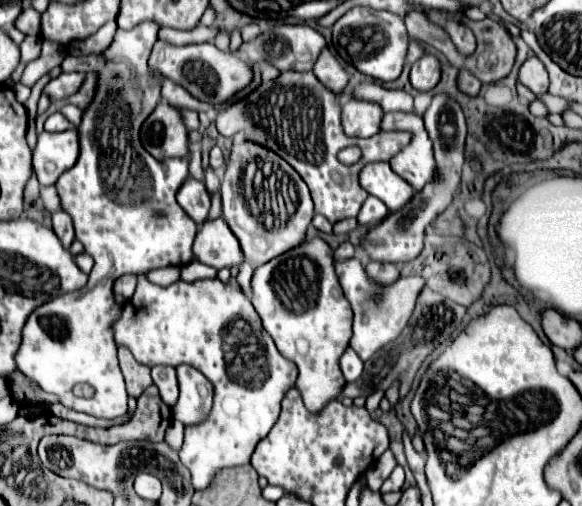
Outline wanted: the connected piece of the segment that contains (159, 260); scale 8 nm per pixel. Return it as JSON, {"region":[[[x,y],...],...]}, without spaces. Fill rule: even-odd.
{"region":[[[152,20],[140,22],[132,30],[118,28],[112,44],[106,50],[98,54],[88,54],[88,58],[66,56],[62,62],[62,72],[74,72],[74,70],[96,72],[94,98],[84,110],[82,122],[76,128],[78,142],[80,142],[78,162],[70,170],[66,170],[56,182],[56,188],[62,200],[62,210],[70,212],[74,220],[76,240],[80,240],[84,244],[84,252],[94,258],[94,268],[90,272],[90,280],[84,286],[84,290],[72,292],[72,296],[62,296],[60,300],[50,300],[48,304],[42,304],[38,312],[34,312],[28,318],[28,324],[24,326],[24,332],[22,332],[20,352],[16,354],[16,366],[30,380],[38,382],[44,388],[44,392],[56,394],[64,406],[74,408],[78,412],[86,412],[96,418],[118,418],[118,416],[124,416],[128,410],[126,384],[118,368],[116,346],[114,346],[112,328],[110,328],[112,320],[116,320],[116,314],[120,314],[120,306],[114,302],[112,284],[124,274],[148,274],[150,270],[156,270],[156,268],[186,266],[196,260],[196,254],[192,252],[192,244],[194,244],[198,226],[176,204],[176,192],[190,176],[188,160],[166,158],[158,162],[146,152],[146,148],[142,148],[142,142],[140,142],[140,128],[156,108],[160,100],[160,88],[162,88],[162,74],[150,68],[148,64],[152,46],[158,40],[158,30],[160,26]],[[152,210],[160,210],[162,214],[152,216]],[[76,382],[90,384],[94,388],[94,396],[76,398],[72,394],[72,386]]]}

